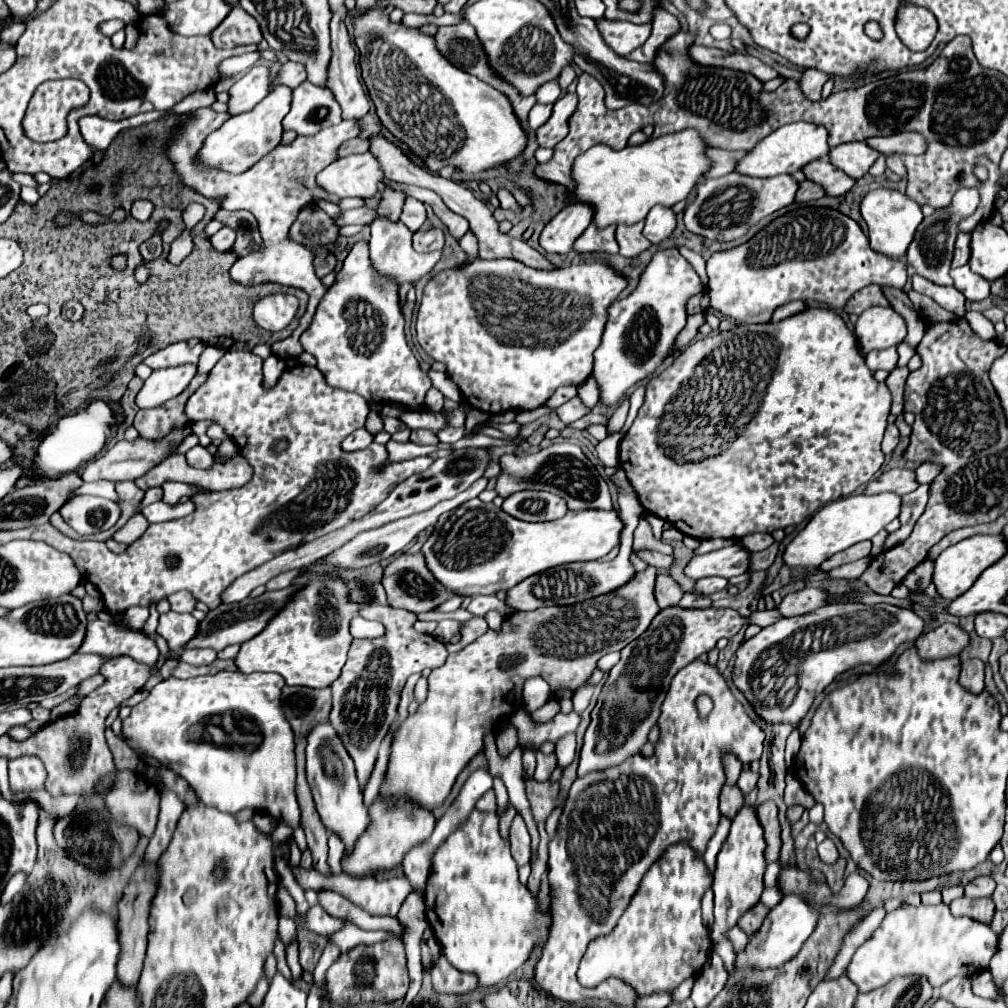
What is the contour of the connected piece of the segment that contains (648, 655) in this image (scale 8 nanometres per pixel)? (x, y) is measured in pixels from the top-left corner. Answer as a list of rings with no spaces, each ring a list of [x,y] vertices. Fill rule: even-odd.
[[[681,607],[663,609],[653,619],[649,629],[621,651],[619,663],[609,671],[609,679],[605,683],[605,693],[609,689],[613,695],[607,697],[603,693],[603,697],[599,699],[599,703],[595,705],[595,709],[591,713],[591,725],[585,731],[585,743],[581,749],[581,761],[579,761],[577,775],[583,777],[591,771],[603,771],[611,765],[621,765],[625,759],[631,759],[633,755],[637,755],[641,751],[641,747],[647,743],[647,735],[649,735],[651,727],[659,719],[659,707],[665,699],[669,681],[681,667],[689,665],[705,651],[711,651],[721,637],[729,639],[739,629],[751,624],[764,628],[779,621],[782,617],[783,615],[777,609],[757,610],[749,617],[739,615],[735,609],[715,609],[715,607],[697,609],[697,611],[681,609]],[[639,677],[645,677],[647,681],[641,683]],[[601,711],[605,711],[605,723],[601,723]],[[599,725],[609,725],[613,739],[617,739],[617,747],[613,747],[611,751],[605,751],[605,753],[595,751]]]

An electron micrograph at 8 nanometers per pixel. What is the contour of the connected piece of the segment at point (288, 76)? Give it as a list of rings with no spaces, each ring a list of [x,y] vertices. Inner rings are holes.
[[[287,61],[279,67],[277,75],[271,79],[271,87],[269,91],[273,91],[273,87],[291,87],[295,89],[299,83],[303,83],[307,79],[307,73],[305,73],[305,67],[299,65],[299,63],[293,63],[293,61]]]

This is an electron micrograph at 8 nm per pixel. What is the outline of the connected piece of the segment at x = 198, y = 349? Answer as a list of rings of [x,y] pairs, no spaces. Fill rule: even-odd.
[[[179,341],[175,345],[169,345],[153,355],[149,355],[143,363],[151,369],[163,369],[163,367],[179,367],[187,363],[197,363],[199,355],[205,351],[205,345],[199,343],[195,347],[189,347],[185,341]]]

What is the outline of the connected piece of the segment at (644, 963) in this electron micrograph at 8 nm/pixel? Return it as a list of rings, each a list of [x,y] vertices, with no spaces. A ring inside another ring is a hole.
[[[679,841],[671,845],[659,859],[659,863],[651,865],[651,871],[643,877],[639,891],[631,897],[627,911],[621,915],[617,927],[599,939],[593,939],[581,959],[577,979],[583,987],[597,987],[601,981],[609,977],[625,979],[641,997],[653,995],[659,991],[673,991],[685,979],[697,977],[707,963],[709,957],[701,957],[701,953],[711,951],[709,929],[701,919],[701,899],[707,889],[711,889],[713,873],[703,861],[701,855],[695,855],[695,849],[687,841]]]

